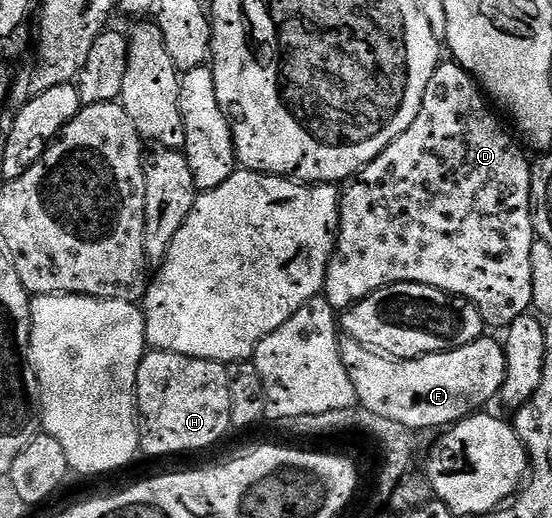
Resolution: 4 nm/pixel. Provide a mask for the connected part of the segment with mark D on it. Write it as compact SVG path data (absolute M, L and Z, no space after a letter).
M453 61L439 62L432 81L428 81L428 89L424 89L424 101L420 113L416 113L416 121L412 121L412 125L408 125L408 129L404 129L400 137L393 139L367 167L358 172L347 191L341 192L338 204L338 238L334 240L334 252L326 274L325 298L330 298L334 303L342 303L341 305L353 305L376 293L376 289L384 289L393 283L419 283L447 291L450 295L459 295L469 303L474 303L482 314L483 324L487 328L499 329L509 327L512 321L516 321L516 317L531 310L532 245L536 242L534 216L530 206L532 163L529 158L526 160L525 153L518 148L519 140L502 128L501 121L490 112L489 106L491 107L491 104L487 96L470 72Z

